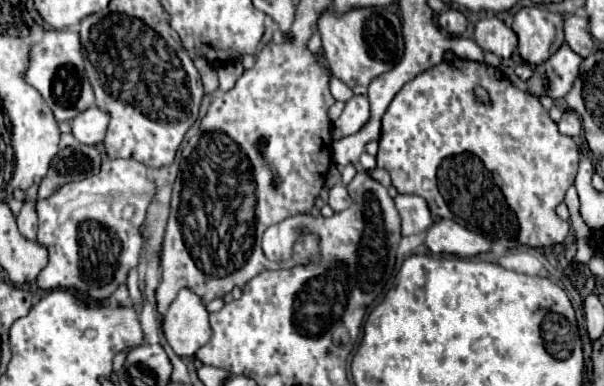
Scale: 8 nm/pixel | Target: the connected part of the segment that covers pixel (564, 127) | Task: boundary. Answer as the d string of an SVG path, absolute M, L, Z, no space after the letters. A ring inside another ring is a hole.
M565 111L561 121L559 121L559 131L569 137L577 137L581 133L581 119L573 111Z

